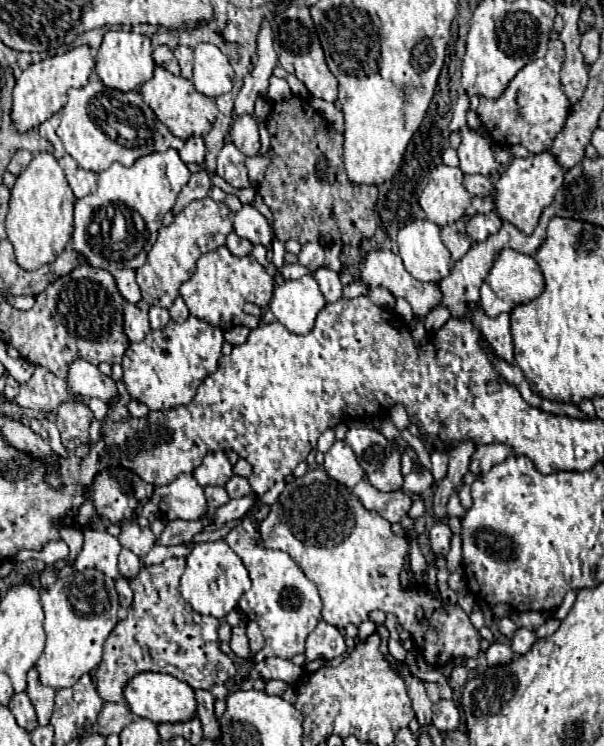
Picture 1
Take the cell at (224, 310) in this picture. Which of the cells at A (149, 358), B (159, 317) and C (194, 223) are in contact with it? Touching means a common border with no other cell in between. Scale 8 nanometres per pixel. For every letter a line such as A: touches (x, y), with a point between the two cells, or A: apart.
A: touches (206, 321)
B: apart
C: touches (195, 265)

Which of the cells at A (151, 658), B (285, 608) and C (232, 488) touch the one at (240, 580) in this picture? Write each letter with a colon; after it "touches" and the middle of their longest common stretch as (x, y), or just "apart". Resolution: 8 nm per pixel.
A: touches (185, 601)
B: touches (243, 565)
C: apart

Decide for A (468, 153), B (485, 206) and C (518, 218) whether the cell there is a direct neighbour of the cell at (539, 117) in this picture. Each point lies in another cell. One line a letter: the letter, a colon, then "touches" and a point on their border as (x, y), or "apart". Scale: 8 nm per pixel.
A: touches (488, 137)
B: apart
C: touches (539, 153)

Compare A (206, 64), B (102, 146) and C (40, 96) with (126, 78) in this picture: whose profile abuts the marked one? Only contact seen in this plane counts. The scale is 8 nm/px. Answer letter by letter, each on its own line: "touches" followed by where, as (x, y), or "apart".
A: apart
B: touches (117, 89)
C: touches (94, 64)

